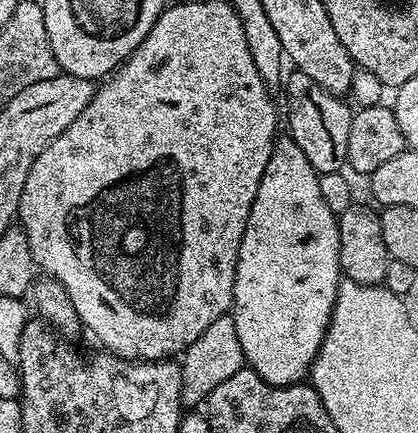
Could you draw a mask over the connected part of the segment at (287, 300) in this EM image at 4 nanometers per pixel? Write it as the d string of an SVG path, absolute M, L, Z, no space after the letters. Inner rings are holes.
M283 134L276 139L275 149L269 158L269 166L265 166L265 174L261 176L261 186L257 186L257 198L253 198L253 206L249 210L249 222L245 222L245 234L241 238L241 246L237 254L237 274L233 286L233 315L237 326L237 338L241 341L241 350L246 367L252 368L258 376L265 378L267 384L273 386L289 386L308 379L311 365L315 363L319 347L327 333L327 327L333 314L335 299L339 293L341 273L339 270L339 221L337 214L325 206L325 198L321 198L319 185L320 173L305 158L305 150L297 146L297 142L290 135Z

